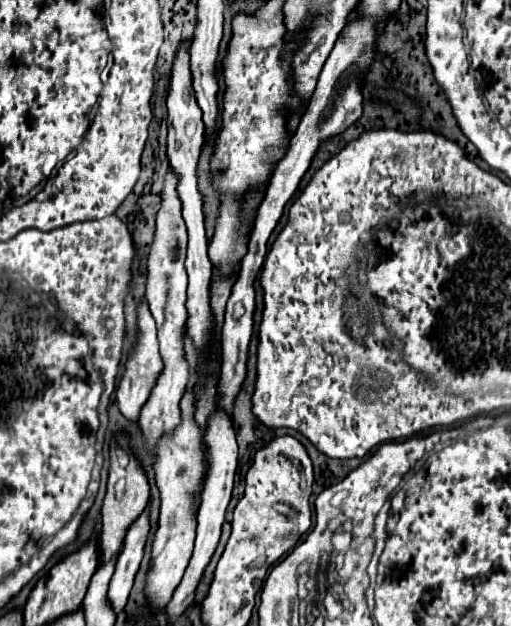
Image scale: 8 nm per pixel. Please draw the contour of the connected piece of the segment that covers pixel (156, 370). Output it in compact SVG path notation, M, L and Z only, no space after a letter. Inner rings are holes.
M142 303L142 311L138 311L138 329L140 329L140 335L138 335L138 343L130 355L130 361L126 365L126 373L116 389L116 399L118 399L118 407L120 407L120 413L128 419L128 421L138 421L140 417L140 411L144 407L144 403L148 401L160 373L162 373L162 357L158 353L158 339L156 339L156 323L150 315L150 309L146 303Z

